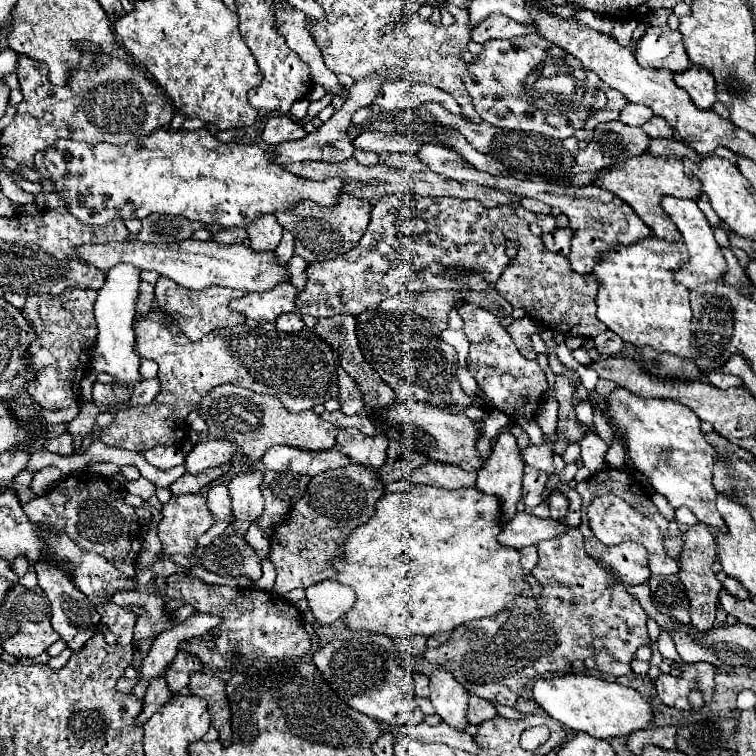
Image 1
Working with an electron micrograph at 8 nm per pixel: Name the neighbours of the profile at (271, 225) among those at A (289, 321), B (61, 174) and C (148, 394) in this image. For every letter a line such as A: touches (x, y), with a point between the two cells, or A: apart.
A: apart
B: touches (258, 218)
C: apart

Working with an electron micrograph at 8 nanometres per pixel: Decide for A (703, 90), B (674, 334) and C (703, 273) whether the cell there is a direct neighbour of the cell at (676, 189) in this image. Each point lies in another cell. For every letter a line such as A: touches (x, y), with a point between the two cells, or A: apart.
A: apart
B: touches (666, 240)
C: touches (669, 216)

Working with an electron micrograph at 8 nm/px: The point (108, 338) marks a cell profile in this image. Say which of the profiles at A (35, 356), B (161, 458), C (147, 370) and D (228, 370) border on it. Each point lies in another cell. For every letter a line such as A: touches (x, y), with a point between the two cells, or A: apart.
A: touches (96, 331)
B: apart
C: touches (138, 368)
D: touches (134, 341)

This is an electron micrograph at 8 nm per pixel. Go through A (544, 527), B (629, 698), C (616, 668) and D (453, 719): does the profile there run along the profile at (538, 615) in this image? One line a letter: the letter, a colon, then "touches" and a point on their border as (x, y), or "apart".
A: touches (554, 536)
B: touches (551, 675)
C: touches (611, 656)
D: touches (453, 677)

